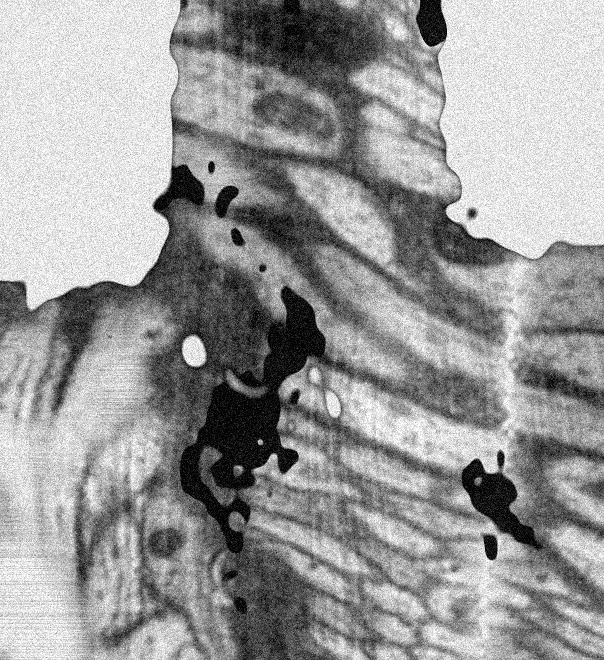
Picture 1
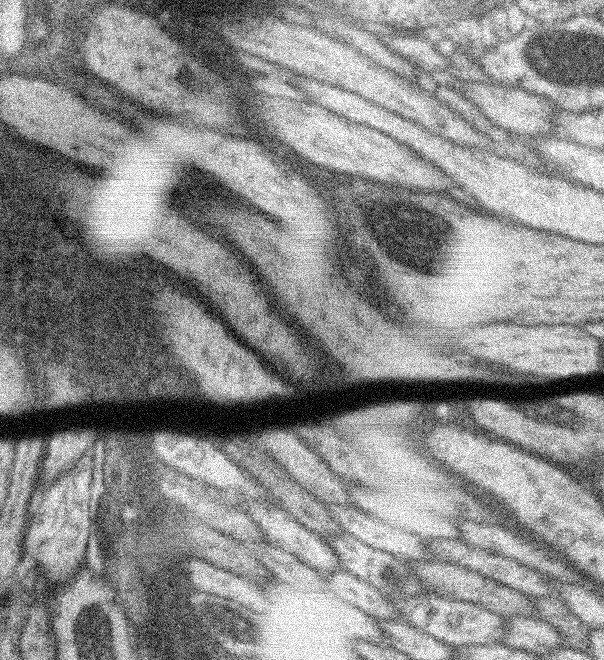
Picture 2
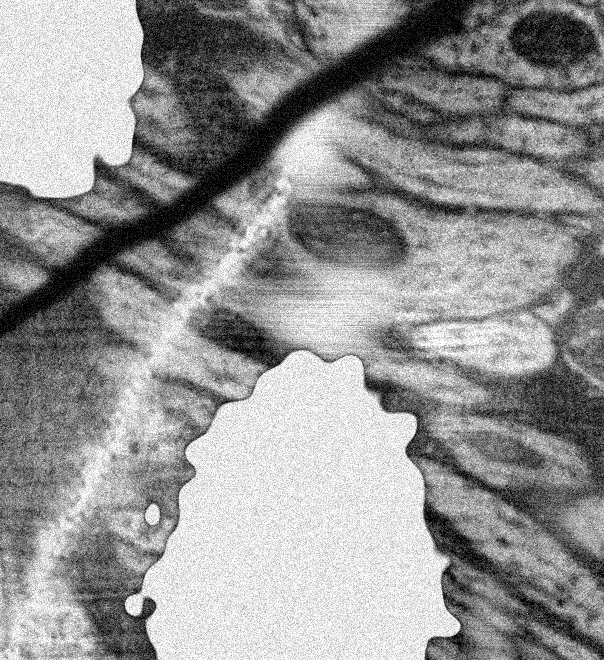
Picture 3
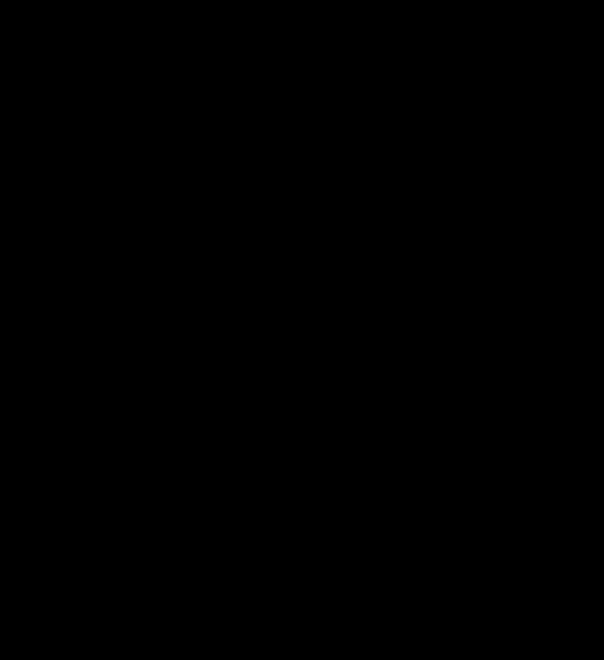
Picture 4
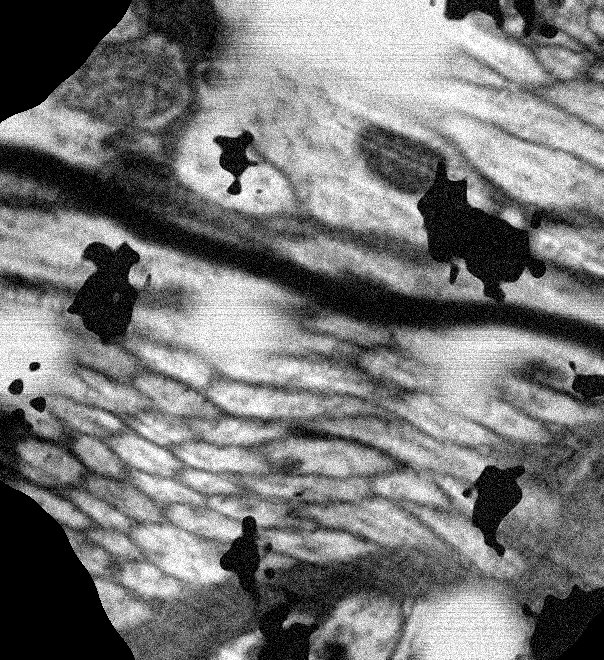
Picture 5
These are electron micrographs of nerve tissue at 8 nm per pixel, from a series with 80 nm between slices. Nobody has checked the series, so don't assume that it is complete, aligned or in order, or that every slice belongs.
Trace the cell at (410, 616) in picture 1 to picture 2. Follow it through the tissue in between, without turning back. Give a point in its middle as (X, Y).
(279, 530)

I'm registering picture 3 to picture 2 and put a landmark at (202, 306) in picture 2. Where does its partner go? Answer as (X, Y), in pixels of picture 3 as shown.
(166, 297)

